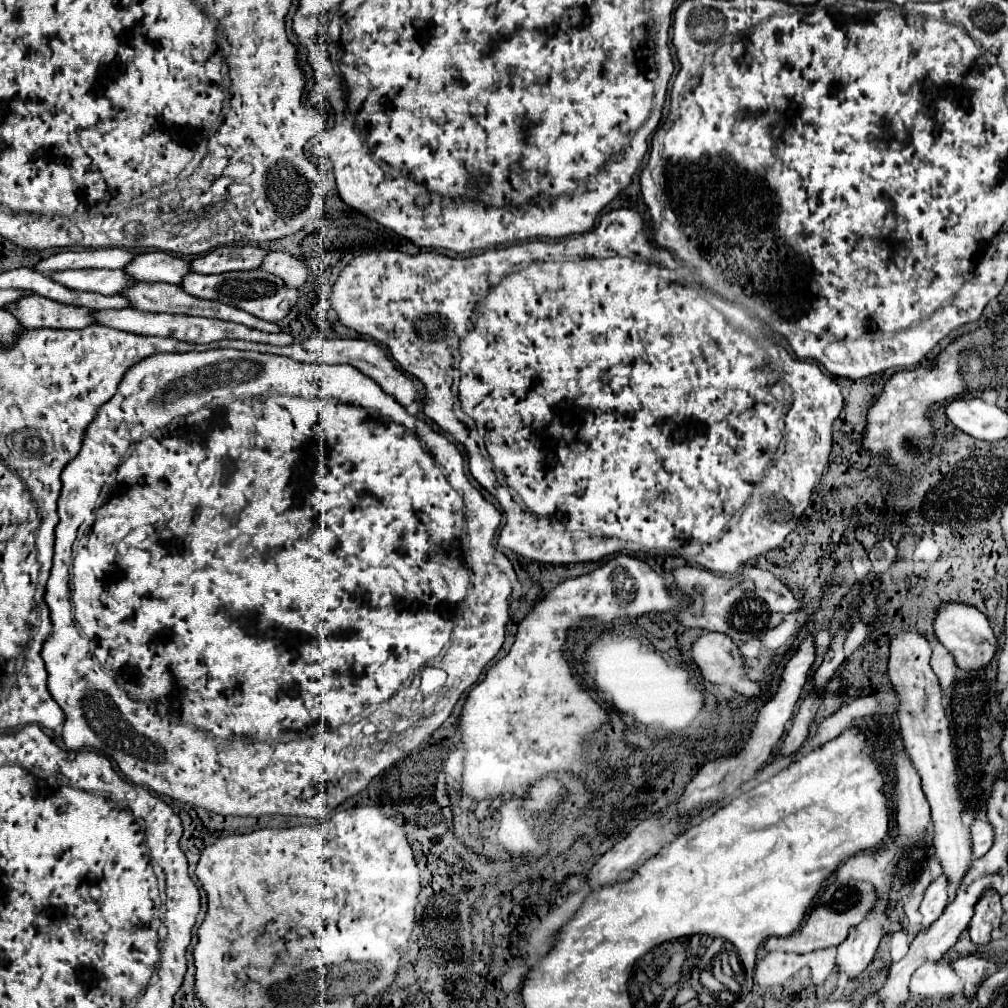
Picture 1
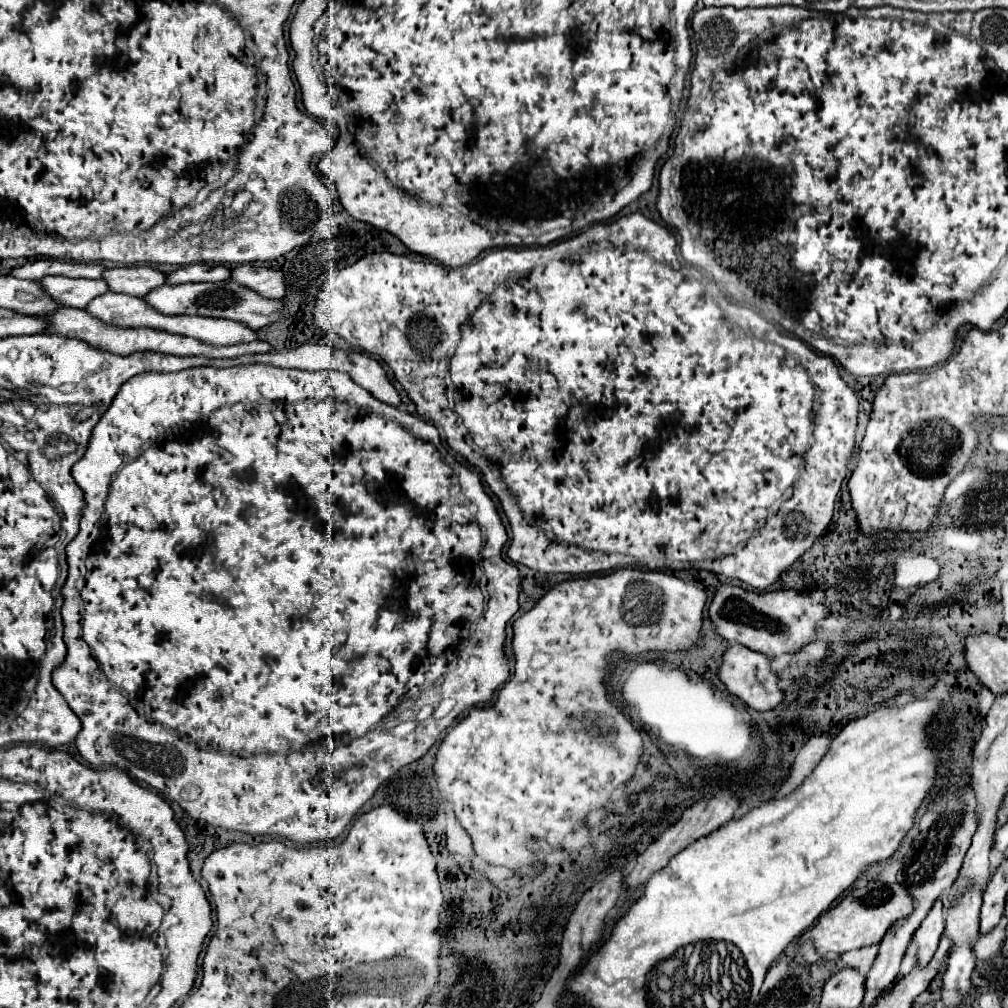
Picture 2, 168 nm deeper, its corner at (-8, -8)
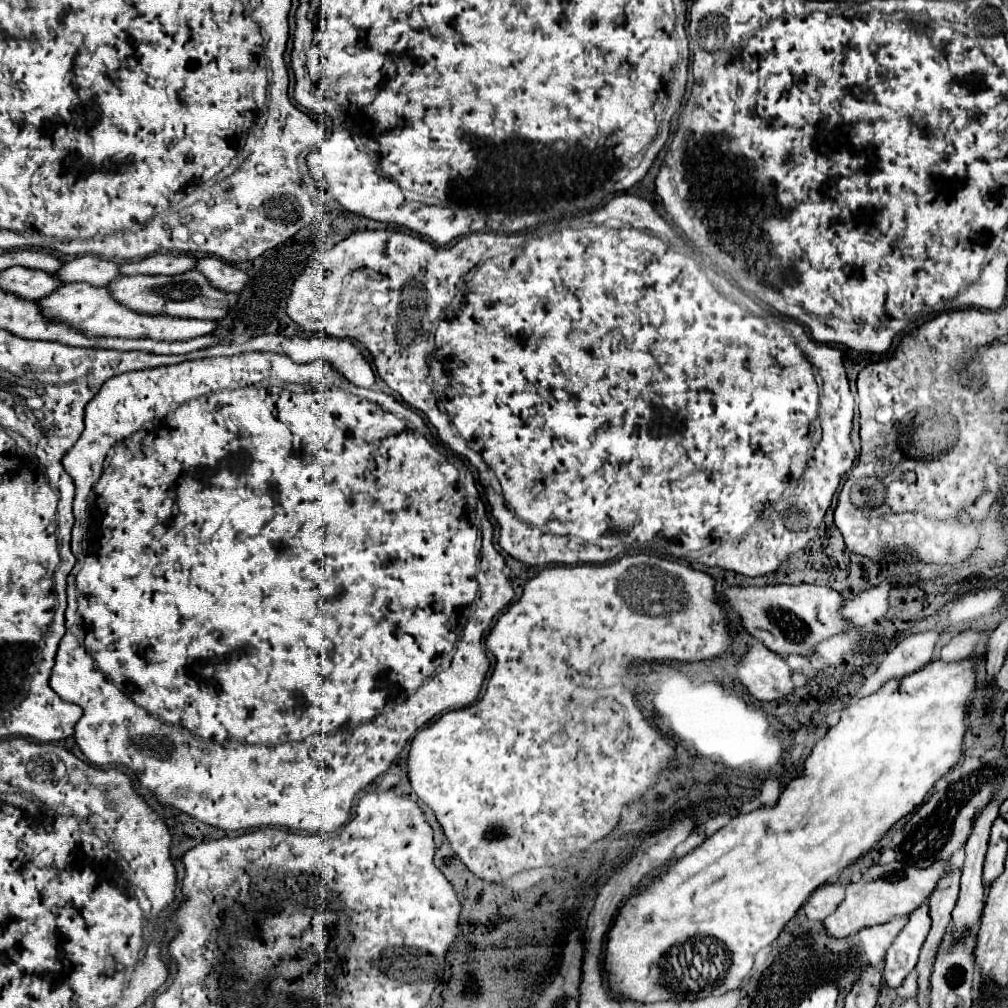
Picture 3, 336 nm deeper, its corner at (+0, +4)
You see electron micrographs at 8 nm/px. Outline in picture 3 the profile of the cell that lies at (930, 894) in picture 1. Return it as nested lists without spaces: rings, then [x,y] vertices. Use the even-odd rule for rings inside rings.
[[[923,904],[909,916],[905,928],[899,932],[893,946],[887,950],[885,968],[883,968],[885,986],[889,986],[889,988],[901,986],[901,982],[907,978],[907,974],[915,968],[919,950],[929,932],[929,926],[931,926],[929,906]]]

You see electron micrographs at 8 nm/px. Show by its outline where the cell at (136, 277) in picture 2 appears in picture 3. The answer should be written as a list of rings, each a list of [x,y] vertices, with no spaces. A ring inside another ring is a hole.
[[[81,256],[71,262],[65,262],[57,276],[61,282],[87,282],[91,286],[107,286],[117,276],[117,264],[97,258],[97,256]]]

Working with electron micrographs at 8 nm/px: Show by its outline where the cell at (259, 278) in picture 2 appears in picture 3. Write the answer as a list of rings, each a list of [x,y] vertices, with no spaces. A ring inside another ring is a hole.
[[[209,256],[199,258],[193,270],[201,272],[221,292],[239,292],[249,280],[243,270],[237,270],[233,264],[227,264],[223,260],[209,258]]]

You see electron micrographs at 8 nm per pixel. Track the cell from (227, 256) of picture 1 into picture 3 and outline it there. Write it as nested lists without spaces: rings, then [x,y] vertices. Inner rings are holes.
[[[153,254],[149,258],[143,258],[139,262],[127,262],[119,266],[119,274],[133,276],[133,274],[183,274],[191,270],[195,264],[195,258],[179,254]]]

